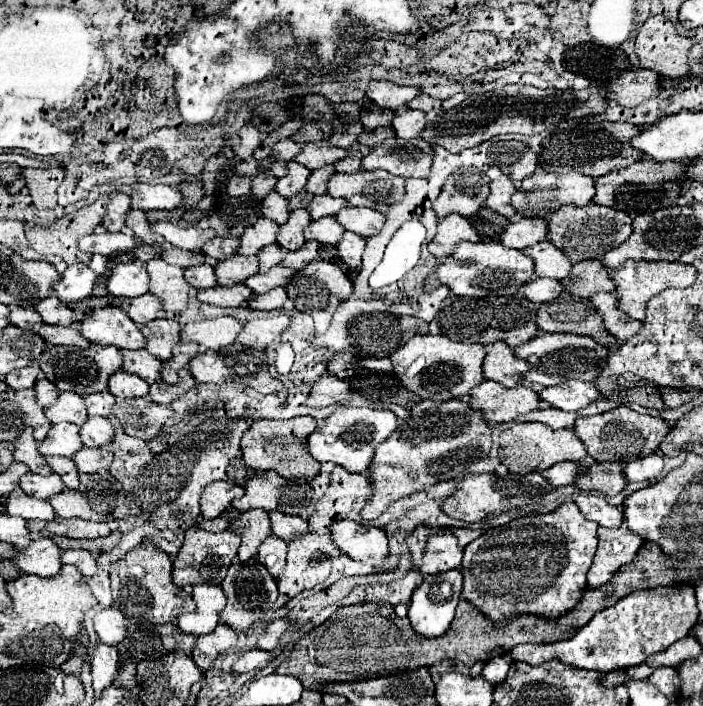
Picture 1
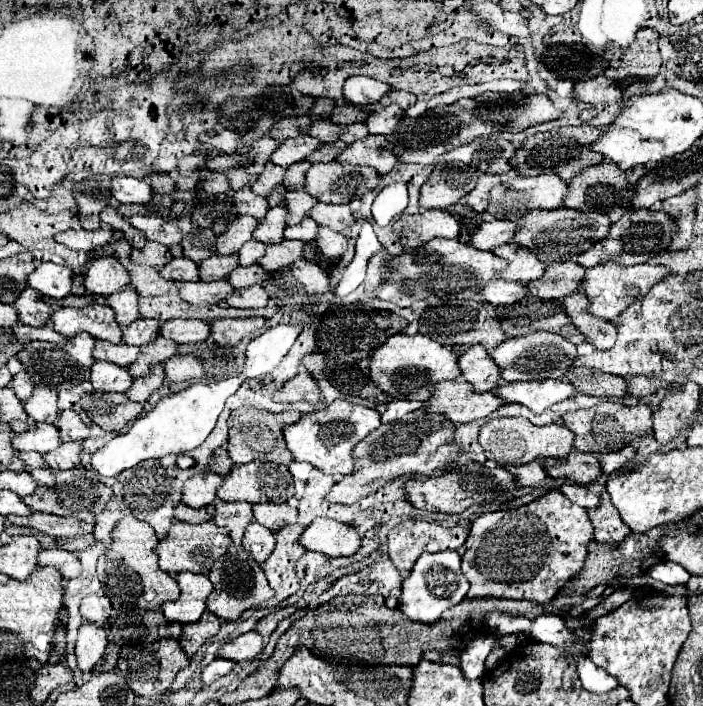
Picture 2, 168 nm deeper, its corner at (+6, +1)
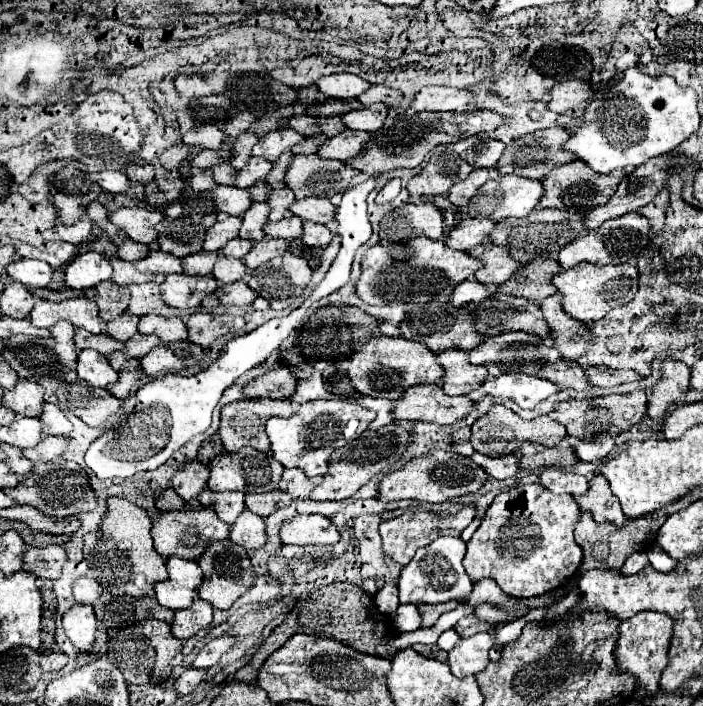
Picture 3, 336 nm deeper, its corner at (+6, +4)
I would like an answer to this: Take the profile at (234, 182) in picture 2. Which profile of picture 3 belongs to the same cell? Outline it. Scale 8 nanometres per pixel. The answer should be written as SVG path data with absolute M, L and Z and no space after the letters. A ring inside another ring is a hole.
M220 163L216 167L212 167L214 179L220 185L234 185L236 183L236 169L230 167L230 163Z

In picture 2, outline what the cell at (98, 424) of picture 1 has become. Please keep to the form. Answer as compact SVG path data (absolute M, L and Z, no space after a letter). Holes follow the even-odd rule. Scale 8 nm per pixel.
M72 410L60 412L60 416L56 420L56 428L60 430L62 442L82 442L84 438L88 438L88 432L90 432L88 426Z

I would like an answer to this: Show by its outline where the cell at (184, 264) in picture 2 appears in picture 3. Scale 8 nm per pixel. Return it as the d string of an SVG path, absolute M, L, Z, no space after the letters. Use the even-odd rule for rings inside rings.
M150 251L148 257L136 263L140 273L154 273L154 275L168 275L168 273L182 273L182 259L168 255L164 251Z

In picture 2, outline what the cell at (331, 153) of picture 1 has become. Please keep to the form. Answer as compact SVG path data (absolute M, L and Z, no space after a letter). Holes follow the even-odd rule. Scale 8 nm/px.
M308 134L304 136L296 136L296 138L286 138L278 144L278 148L272 152L270 162L288 168L294 162L304 160L310 152L314 152L320 146L320 142Z

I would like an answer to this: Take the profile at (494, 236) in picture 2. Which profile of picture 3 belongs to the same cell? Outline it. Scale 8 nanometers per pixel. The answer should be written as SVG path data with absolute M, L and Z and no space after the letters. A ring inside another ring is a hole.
M464 219L460 225L456 225L450 235L446 237L446 245L458 251L470 251L472 247L478 247L488 241L490 231L494 231L494 221L488 219Z

